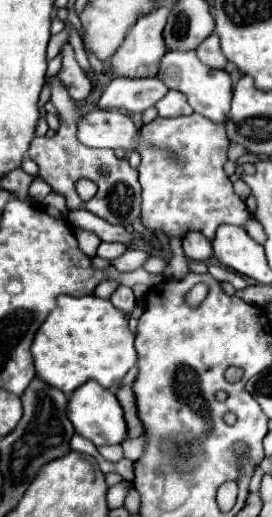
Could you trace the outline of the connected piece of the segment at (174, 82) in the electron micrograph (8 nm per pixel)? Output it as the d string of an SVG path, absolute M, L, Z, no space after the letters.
M170 50L164 54L160 62L160 72L158 78L172 90L184 92L188 96L190 106L194 112L210 118L212 122L224 122L228 110L230 110L230 100L232 100L232 80L224 70L210 68L202 64L196 56L196 50Z

